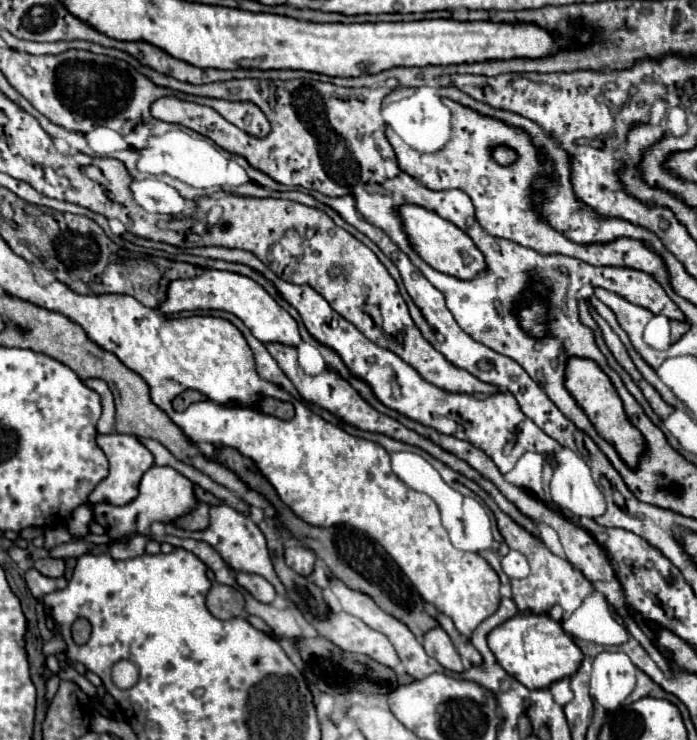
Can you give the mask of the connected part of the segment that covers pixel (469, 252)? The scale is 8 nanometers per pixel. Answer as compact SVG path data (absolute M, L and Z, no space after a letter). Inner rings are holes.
M413 204L401 206L399 212L403 218L403 228L405 228L413 248L431 268L435 268L443 274L455 276L459 280L473 280L481 272L487 270L487 262L485 262L485 256L481 254L481 250L473 244L473 240L465 232L455 228L455 224L435 216L435 212L427 212L425 208L419 208Z

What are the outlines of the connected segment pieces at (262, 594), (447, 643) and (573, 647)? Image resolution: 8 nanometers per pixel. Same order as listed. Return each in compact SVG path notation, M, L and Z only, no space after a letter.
M237 572L235 580L239 586L243 586L247 592L251 592L259 602L273 602L273 598L277 596L275 588L263 576L249 574L249 572Z
M439 626L425 634L425 638L423 638L423 648L425 648L425 652L427 652L431 658L435 658L445 670L463 672L461 656L459 656L457 650L453 648L451 638L449 638L449 636L445 634L445 630L441 630Z
M515 614L487 634L487 644L501 668L529 690L547 688L561 678L573 676L583 660L583 652L573 638L547 614Z

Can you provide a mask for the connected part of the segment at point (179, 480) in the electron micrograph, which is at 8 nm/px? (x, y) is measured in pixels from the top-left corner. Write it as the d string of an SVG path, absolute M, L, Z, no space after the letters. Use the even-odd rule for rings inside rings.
M153 466L143 474L139 496L131 504L125 504L125 506L91 504L91 512L93 512L93 520L107 530L107 536L111 540L117 542L121 538L131 538L135 534L151 536L151 524L153 522L173 524L177 518L191 514L197 508L197 504L199 504L199 500L195 498L191 480L187 480L185 476L175 472L173 468Z

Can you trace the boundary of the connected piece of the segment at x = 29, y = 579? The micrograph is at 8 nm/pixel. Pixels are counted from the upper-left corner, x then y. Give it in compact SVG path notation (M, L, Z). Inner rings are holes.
M31 568L31 570L25 572L25 582L27 582L27 586L29 586L29 590L31 590L31 594L35 598L41 598L41 596L45 596L49 592L55 592L55 590L59 590L59 588L63 588L67 584L65 578L51 580L47 576L41 576L35 568Z

